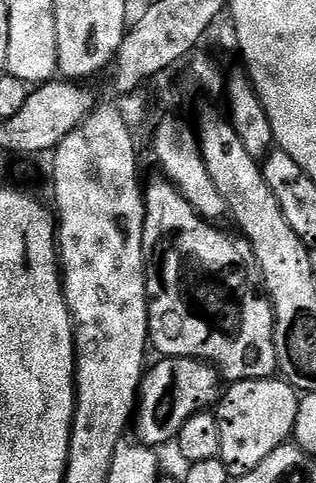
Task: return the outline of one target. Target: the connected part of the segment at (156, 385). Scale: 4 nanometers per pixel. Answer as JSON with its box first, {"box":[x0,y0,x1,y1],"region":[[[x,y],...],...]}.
{"box":[134,357,222,448],"region":[[[161,357],[156,367],[145,373],[138,395],[138,409],[134,414],[135,441],[141,446],[161,448],[175,443],[182,424],[190,416],[205,413],[217,401],[222,379],[215,366],[198,358]]]}

